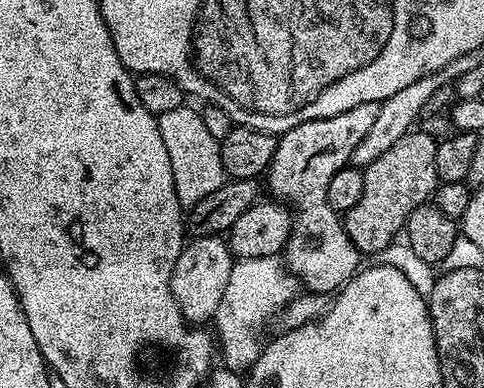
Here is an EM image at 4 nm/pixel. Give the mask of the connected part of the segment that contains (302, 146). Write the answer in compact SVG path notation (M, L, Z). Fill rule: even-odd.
M380 101L359 103L359 107L351 107L351 111L343 111L327 119L313 119L280 134L277 150L267 170L267 178L269 177L269 189L274 193L272 196L284 202L293 212L289 241L286 242L283 250L284 264L308 292L336 294L346 281L356 277L359 272L357 264L363 261L363 255L355 247L355 243L351 243L345 230L344 220L327 203L327 183L331 183L331 175L335 175L335 171L346 168L350 164L355 147L374 126L380 105Z

